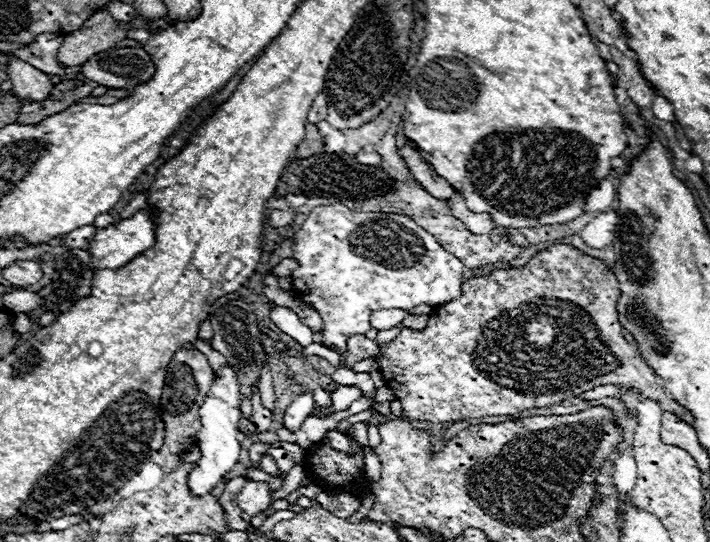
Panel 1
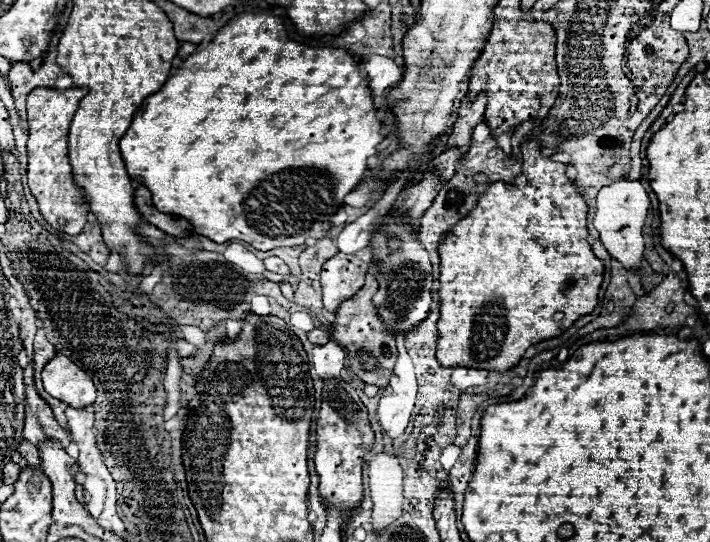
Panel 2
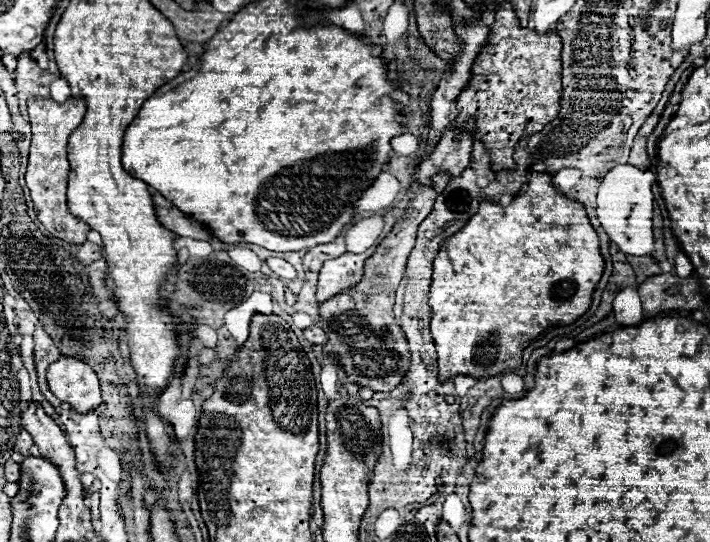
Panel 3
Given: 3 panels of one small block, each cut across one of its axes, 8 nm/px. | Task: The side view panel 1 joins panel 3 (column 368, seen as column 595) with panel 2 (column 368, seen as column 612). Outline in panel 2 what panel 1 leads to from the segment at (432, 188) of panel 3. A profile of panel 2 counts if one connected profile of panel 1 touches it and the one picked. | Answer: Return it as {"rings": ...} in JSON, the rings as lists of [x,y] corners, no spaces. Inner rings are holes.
{"rings":[[[372,272],[366,276],[366,284],[362,286],[356,296],[344,300],[336,312],[336,320],[332,326],[332,336],[348,350],[350,356],[350,370],[366,384],[384,388],[392,376],[392,368],[396,362],[396,340],[388,334],[384,322],[378,318],[376,310],[372,308],[372,296],[378,290],[378,282]]]}

